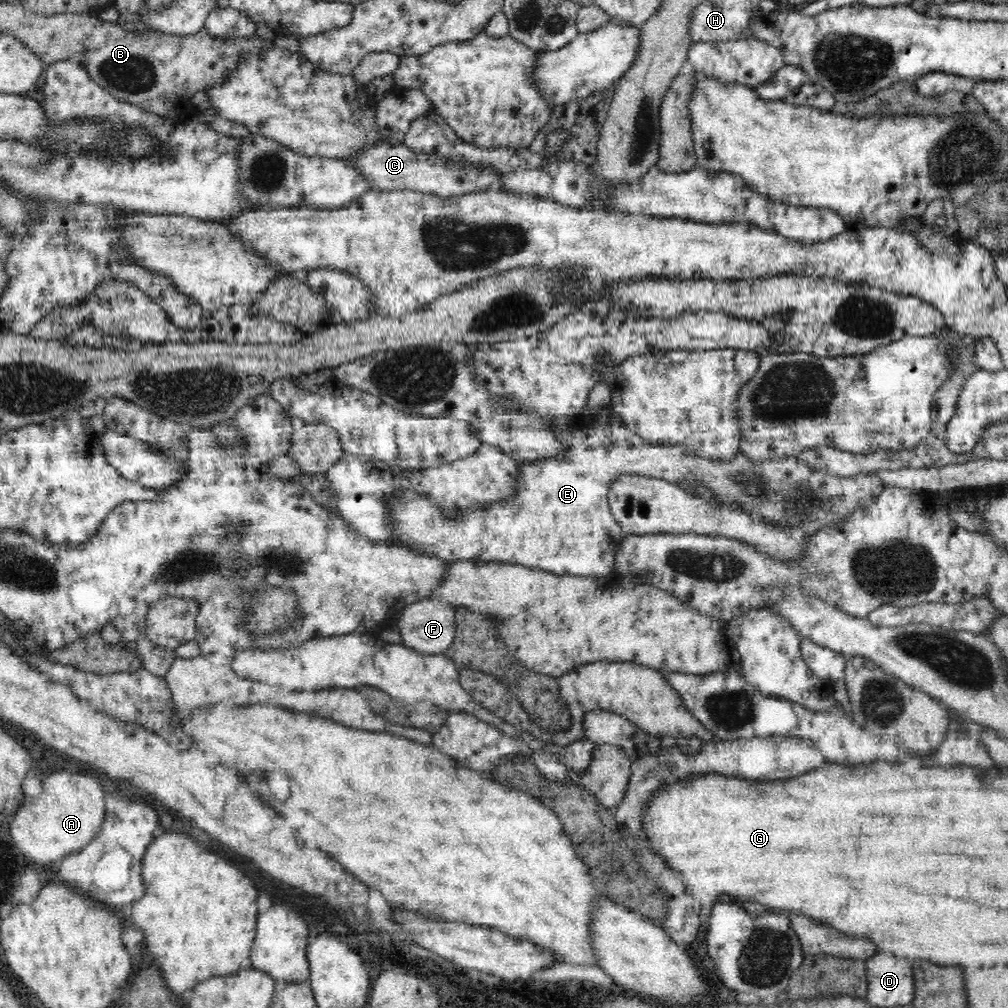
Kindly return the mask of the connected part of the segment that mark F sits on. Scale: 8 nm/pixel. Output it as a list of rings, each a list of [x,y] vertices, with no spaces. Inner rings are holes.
[[[429,597],[403,608],[395,617],[395,624],[400,630],[402,644],[408,648],[426,654],[444,653],[455,637],[455,607]]]

